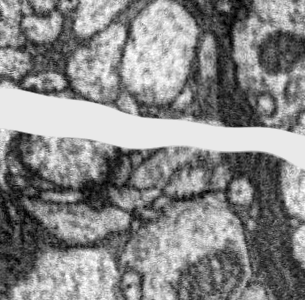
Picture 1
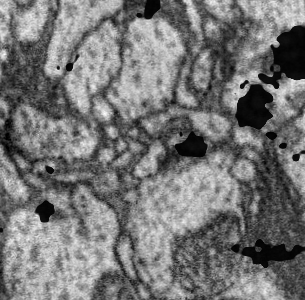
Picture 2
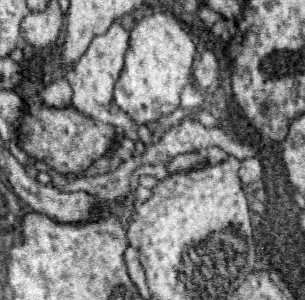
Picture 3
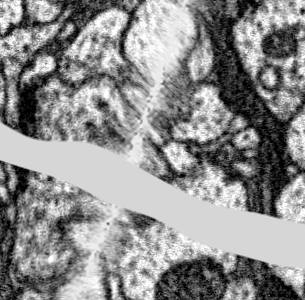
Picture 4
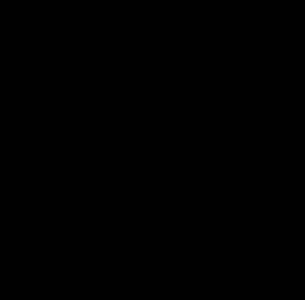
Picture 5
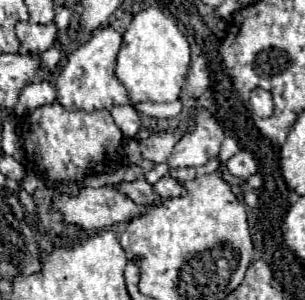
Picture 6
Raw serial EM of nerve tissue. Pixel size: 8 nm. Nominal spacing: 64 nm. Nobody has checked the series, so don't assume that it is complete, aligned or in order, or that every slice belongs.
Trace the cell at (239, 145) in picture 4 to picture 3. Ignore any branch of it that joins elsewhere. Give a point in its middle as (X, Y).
(251, 169)

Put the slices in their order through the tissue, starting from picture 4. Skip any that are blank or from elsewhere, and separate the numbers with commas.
4, 6, 1, 3, 2

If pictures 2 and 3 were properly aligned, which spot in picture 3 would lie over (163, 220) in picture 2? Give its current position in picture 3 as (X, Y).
(170, 221)

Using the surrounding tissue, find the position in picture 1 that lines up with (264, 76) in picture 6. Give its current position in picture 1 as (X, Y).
(269, 70)

